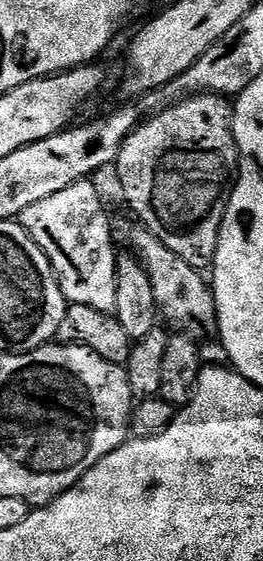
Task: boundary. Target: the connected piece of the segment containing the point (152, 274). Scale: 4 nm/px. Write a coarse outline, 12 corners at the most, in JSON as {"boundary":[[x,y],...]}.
{"boundary":[[140,222],[127,230],[179,333],[213,337],[213,287]]}

